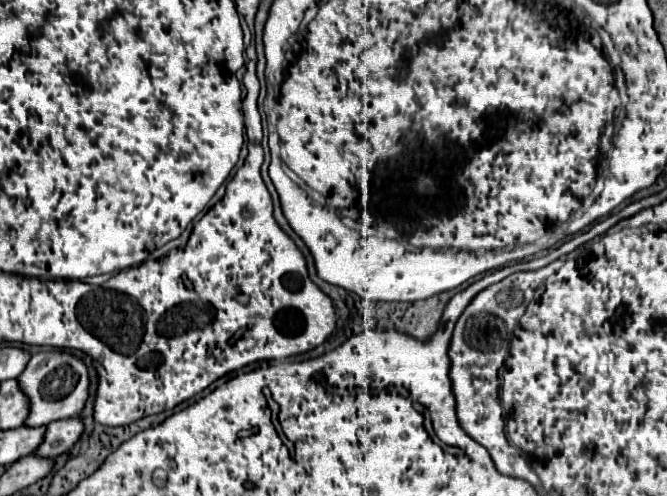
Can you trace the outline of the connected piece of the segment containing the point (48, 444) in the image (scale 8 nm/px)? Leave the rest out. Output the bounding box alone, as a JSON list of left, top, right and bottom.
[36,415,84,457]

